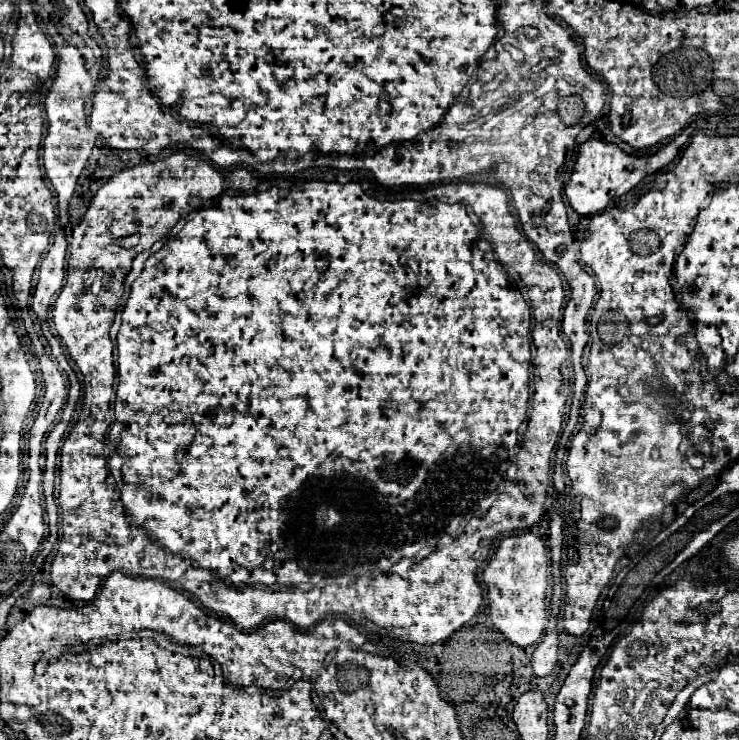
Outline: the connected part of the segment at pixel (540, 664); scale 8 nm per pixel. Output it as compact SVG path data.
M553 624L551 630L545 632L545 638L539 642L539 646L533 652L535 676L547 676L553 672L553 668L557 664L557 650L559 650L559 632Z

